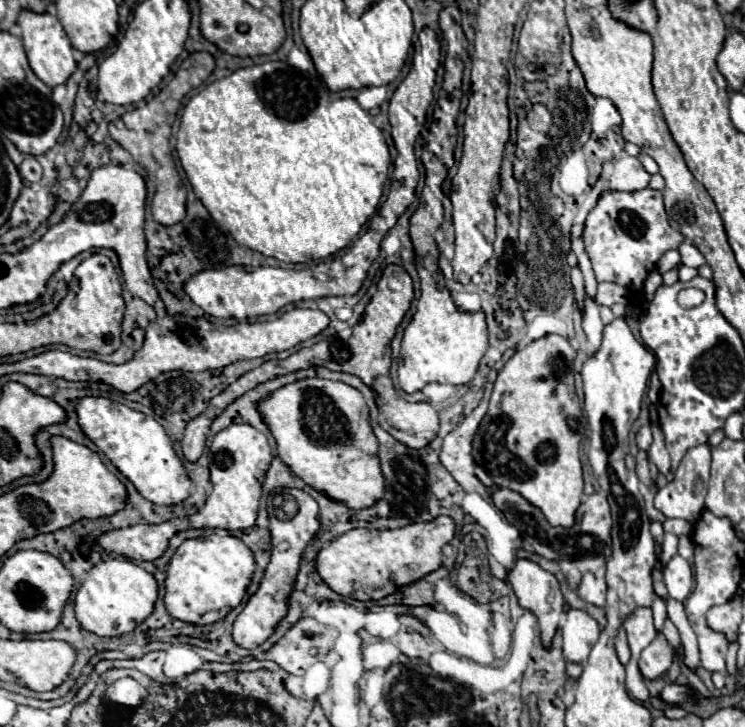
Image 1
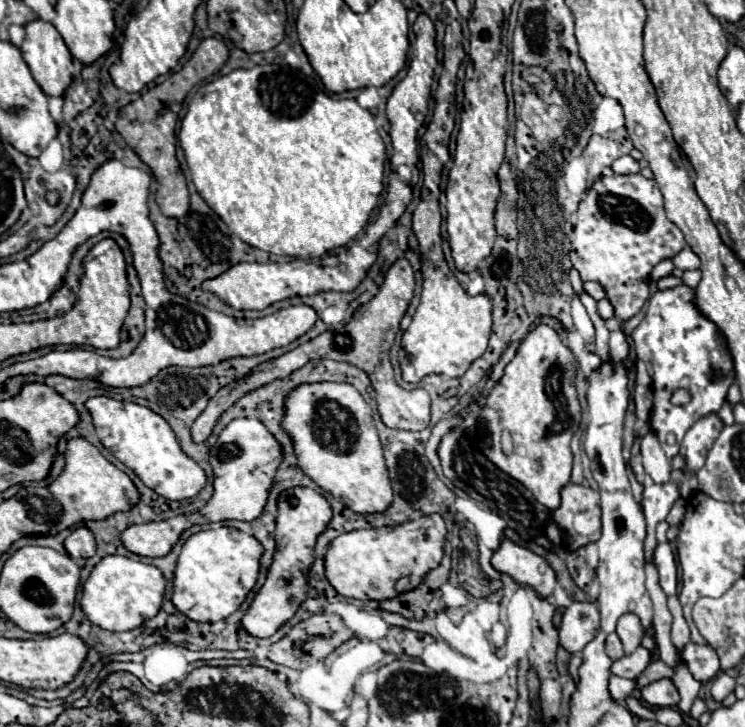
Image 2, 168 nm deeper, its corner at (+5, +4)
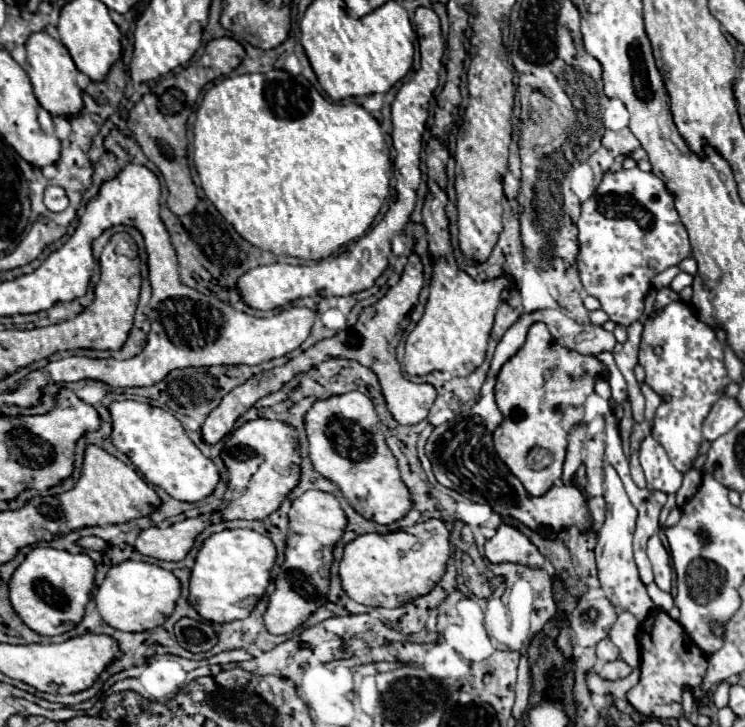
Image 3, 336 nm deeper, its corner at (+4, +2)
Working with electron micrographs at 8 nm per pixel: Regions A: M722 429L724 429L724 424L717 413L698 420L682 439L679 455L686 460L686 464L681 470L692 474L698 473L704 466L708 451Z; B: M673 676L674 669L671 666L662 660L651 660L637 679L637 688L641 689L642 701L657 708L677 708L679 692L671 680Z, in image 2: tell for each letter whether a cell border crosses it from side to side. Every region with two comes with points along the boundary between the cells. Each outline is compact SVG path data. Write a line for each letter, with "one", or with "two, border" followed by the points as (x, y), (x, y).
A: one
B: two, border (670, 679), (663, 677), (640, 688)

